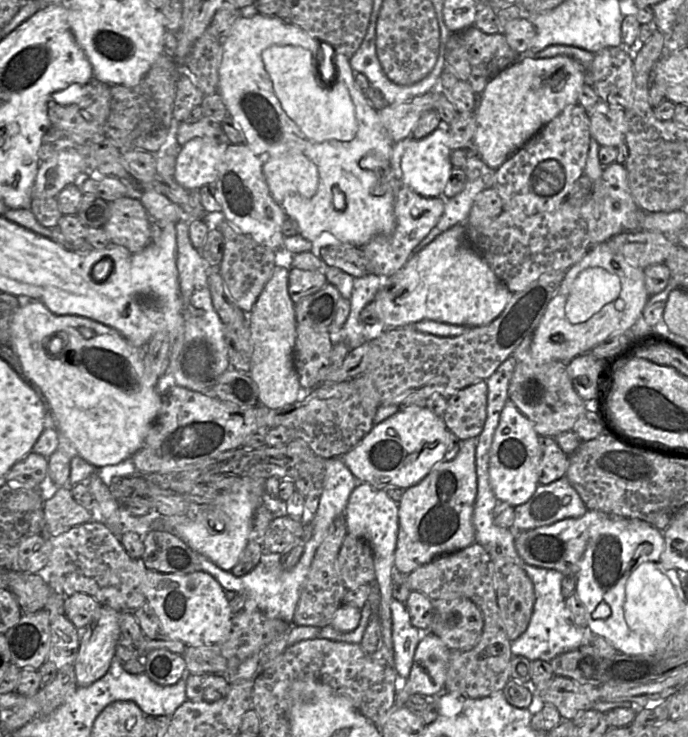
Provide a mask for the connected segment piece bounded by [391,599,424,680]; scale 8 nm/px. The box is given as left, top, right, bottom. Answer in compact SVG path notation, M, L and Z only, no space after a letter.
M393 599L391 613L394 668L399 679L405 680L410 674L414 654L424 631L412 624L405 603Z

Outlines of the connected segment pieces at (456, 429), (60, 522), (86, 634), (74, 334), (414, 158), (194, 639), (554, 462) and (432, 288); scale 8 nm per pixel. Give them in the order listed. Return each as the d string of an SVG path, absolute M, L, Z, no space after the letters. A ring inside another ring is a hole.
M486 380L471 384L449 397L443 420L449 431L462 441L478 437L487 419Z
M60 487L56 493L43 504L45 530L42 533L50 539L74 526L92 520L92 514L72 496L70 487Z
M102 606L100 616L80 631L80 646L74 662L74 671L78 687L87 687L102 678L108 671L116 655L117 642L121 635L119 617L121 612L110 606Z
M31 300L20 305L11 323L11 348L19 358L23 371L31 382L36 385L46 402L53 426L61 436L69 439L76 448L78 455L95 466L115 465L132 457L143 445L149 427L157 416L161 406L161 394L157 383L152 384L145 369L145 348L135 346L115 329L97 321L73 315L56 315L42 302Z
M446 124L438 127L422 139L407 138L404 141L400 162L400 178L413 191L423 197L438 197L443 190L453 168L450 161L451 149L448 146L449 134Z
M146 569L142 592L160 619L163 633L187 646L222 644L232 631L234 617L225 589L206 571L190 574L162 573Z
M540 436L539 484L550 484L566 475L569 456L558 445L554 437Z
M458 223L437 235L419 252L413 253L400 271L385 280L374 302L379 322L386 329L408 327L423 320L477 327L494 321L505 309L511 295L485 259L468 242L465 226Z

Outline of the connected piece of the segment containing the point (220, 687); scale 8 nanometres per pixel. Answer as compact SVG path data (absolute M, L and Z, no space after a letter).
M204 673L190 674L186 680L186 695L188 700L214 702L224 698L231 683L222 675Z

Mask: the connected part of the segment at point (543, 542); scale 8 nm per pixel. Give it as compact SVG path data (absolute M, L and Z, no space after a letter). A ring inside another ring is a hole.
M588 510L580 518L568 518L554 524L517 532L515 547L519 556L529 565L552 569L566 574L576 574L579 562L590 538L590 528L610 515Z

